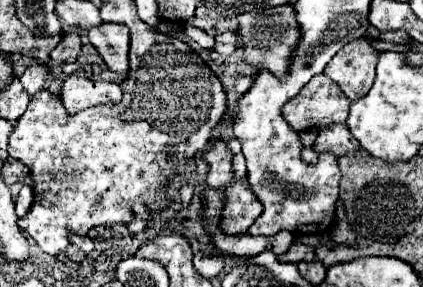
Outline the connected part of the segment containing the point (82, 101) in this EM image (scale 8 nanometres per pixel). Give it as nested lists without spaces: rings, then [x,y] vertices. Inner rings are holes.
[[[70,76],[62,84],[60,98],[62,98],[64,108],[70,114],[76,114],[90,106],[120,102],[122,90],[120,90],[120,84],[116,82],[94,82],[88,78]]]

